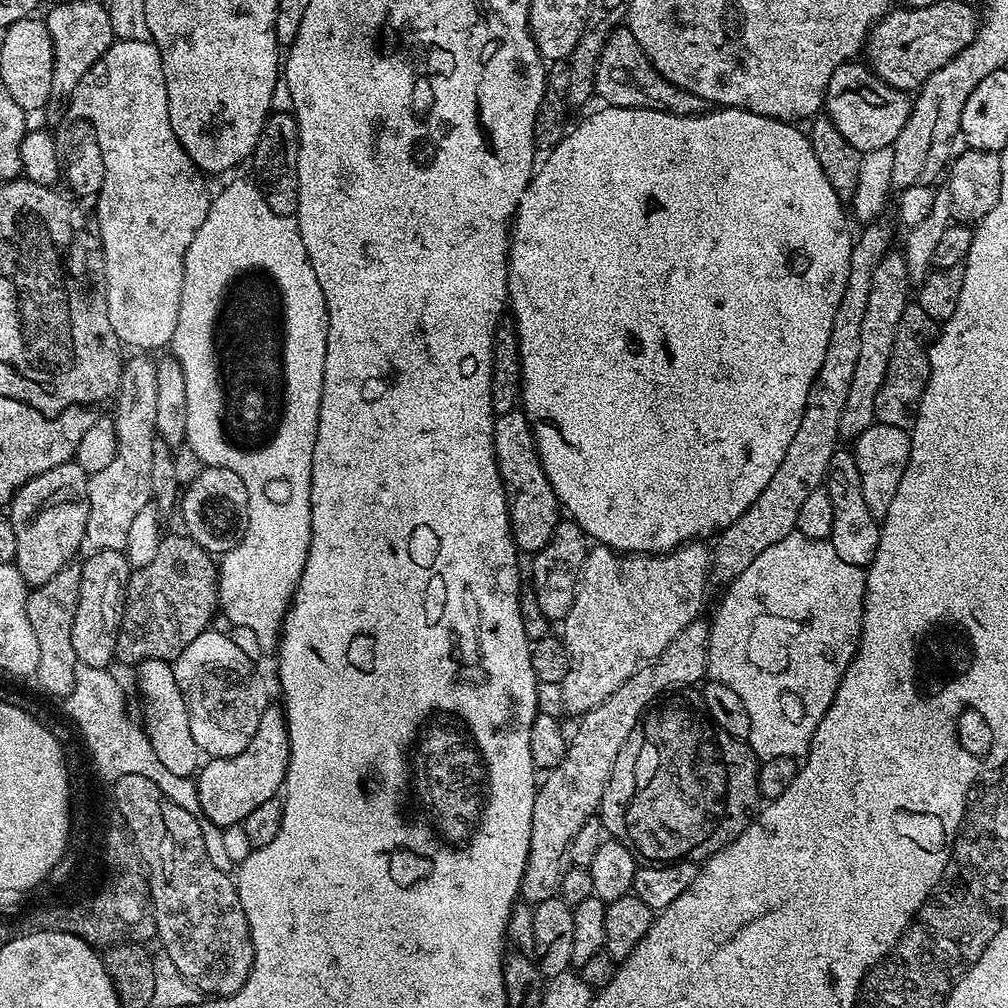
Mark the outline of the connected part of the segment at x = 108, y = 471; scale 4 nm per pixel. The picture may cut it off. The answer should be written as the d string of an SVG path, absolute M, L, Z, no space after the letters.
M136 354L124 365L124 374L120 377L120 390L114 397L114 423L116 425L116 453L114 462L103 470L91 473L88 478L88 501L90 514L86 518L85 541L93 549L118 550L123 552L130 525L134 522L138 510L149 504L152 498L150 490L150 458L154 454L154 442L157 440L154 426L154 410L158 399L158 378L156 365L147 355Z

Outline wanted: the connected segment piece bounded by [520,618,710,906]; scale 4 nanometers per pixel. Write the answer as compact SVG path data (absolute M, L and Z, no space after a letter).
M701 618L693 620L662 654L651 660L649 664L639 668L633 676L626 678L606 702L602 702L594 710L583 713L579 717L580 725L576 728L576 733L571 733L570 743L562 762L547 773L548 776L539 781L534 798L534 818L530 822L530 854L526 858L526 870L522 874L520 883L520 896L529 900L529 905L535 906L543 900L549 900L551 896L557 895L560 891L560 883L564 877L568 851L574 836L583 824L591 816L597 815L600 799L610 782L610 774L614 770L614 762L630 734L635 730L636 725L641 723L642 717L648 711L650 705L661 694L667 693L673 686L696 686L705 679L708 670L708 629L710 627L707 619Z

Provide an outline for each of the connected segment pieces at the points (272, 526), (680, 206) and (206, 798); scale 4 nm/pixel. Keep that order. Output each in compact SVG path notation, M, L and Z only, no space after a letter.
M251 179L232 180L217 196L211 197L206 222L198 226L198 234L194 242L186 250L184 259L184 277L182 278L182 298L178 306L178 326L174 326L174 338L170 345L170 354L182 366L182 374L186 382L186 444L204 466L234 470L238 478L242 478L242 486L246 486L246 506L248 521L244 527L244 536L228 552L218 560L218 579L216 595L218 608L222 615L238 626L247 626L258 634L261 649L275 649L282 627L282 617L292 603L292 595L296 593L298 582L302 578L302 570L306 566L306 558L310 550L312 527L310 526L310 470L314 442L318 430L318 410L322 402L322 370L326 366L326 334L328 333L328 311L322 288L318 286L318 278L314 278L314 270L308 261L306 246L302 242L302 234L295 216L274 214L270 206L266 206L266 198L258 191Z
M600 106L597 112L590 113L573 132L571 129L564 139L553 147L556 149L545 158L544 165L542 160L535 169L532 181L522 194L512 222L508 245L508 304L520 347L520 404L528 425L532 427L536 453L540 456L554 494L560 499L561 509L580 527L585 537L593 541L596 539L597 545L613 548L621 554L659 554L673 552L681 544L704 538L700 536L711 537L729 528L754 503L758 494L766 490L770 478L774 478L774 470L782 466L782 458L786 458L786 446L790 446L794 433L798 430L798 422L802 422L810 386L818 370L822 370L822 362L826 358L826 346L830 342L830 330L834 326L834 310L838 302L842 302L842 290L846 290L854 243L854 232L848 229L848 220L844 217L845 205L840 196L834 194L834 186L830 186L830 178L826 178L822 162L818 162L818 157L814 154L814 146L808 141L807 135L796 128L799 127L795 123L754 114L745 108L720 106L705 112L703 116L679 116L662 110Z
M270 706L262 714L258 730L254 730L254 738L250 738L242 754L209 759L199 769L195 781L200 816L222 829L243 825L246 817L258 806L262 806L262 802L277 799L278 793L284 787L288 754L288 732L283 707Z

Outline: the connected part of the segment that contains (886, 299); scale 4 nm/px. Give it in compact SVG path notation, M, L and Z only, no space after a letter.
M889 250L878 262L874 278L870 282L870 299L866 302L866 315L862 318L862 343L858 349L858 362L854 366L854 378L850 382L850 394L846 394L846 406L840 419L841 437L861 436L875 421L874 398L886 378L886 366L890 362L890 350L894 346L894 330L898 330L898 318L910 303L908 279L903 251Z

